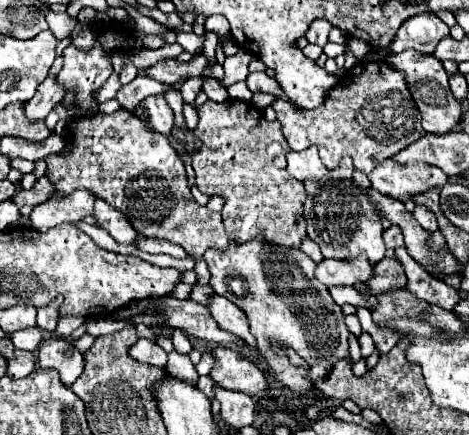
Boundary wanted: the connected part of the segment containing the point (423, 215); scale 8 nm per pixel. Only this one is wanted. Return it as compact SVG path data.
M416 205L414 207L414 211L412 211L412 215L416 217L416 221L426 229L426 231L436 231L438 229L438 225L436 225L436 221L432 221L432 211L428 209L428 207L424 207L424 205Z

